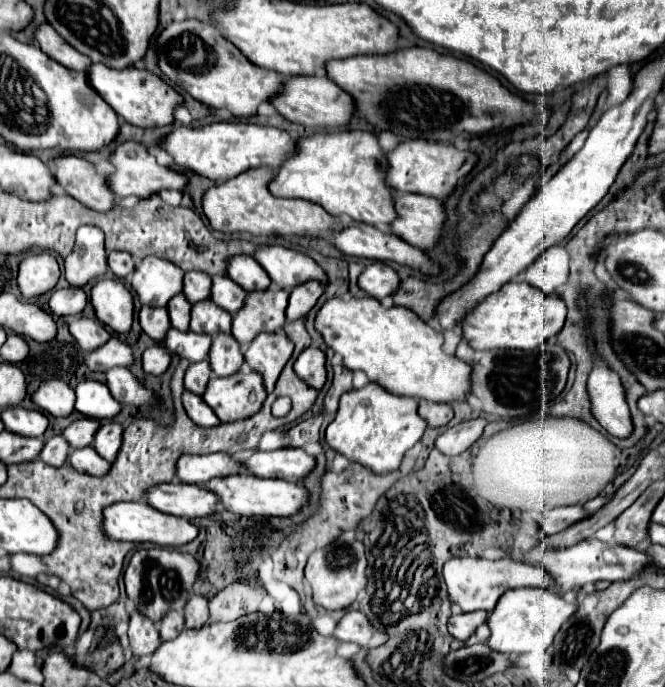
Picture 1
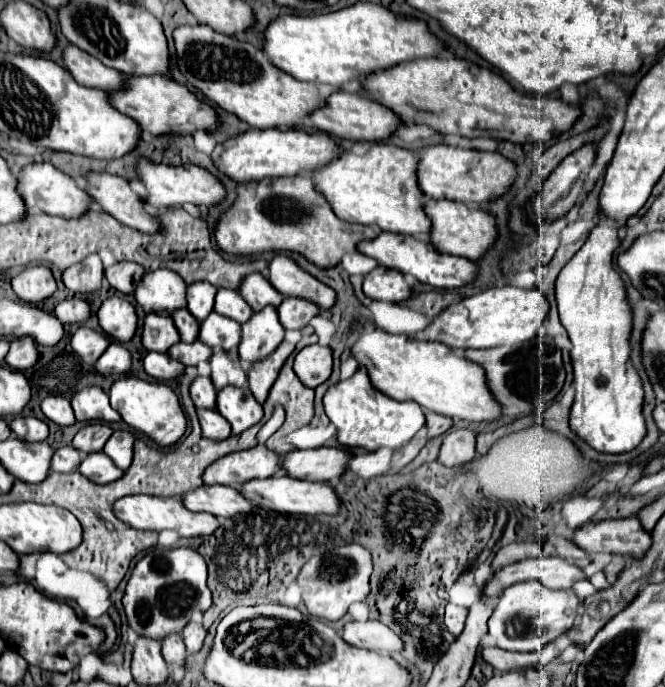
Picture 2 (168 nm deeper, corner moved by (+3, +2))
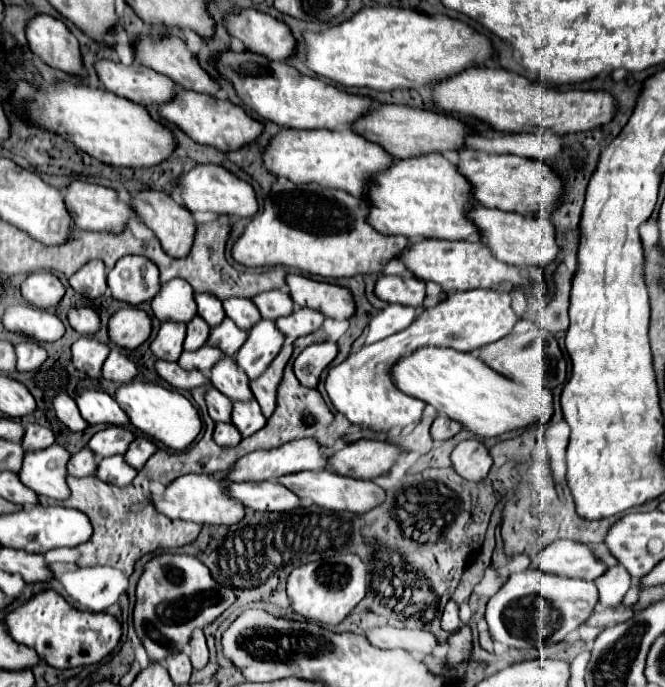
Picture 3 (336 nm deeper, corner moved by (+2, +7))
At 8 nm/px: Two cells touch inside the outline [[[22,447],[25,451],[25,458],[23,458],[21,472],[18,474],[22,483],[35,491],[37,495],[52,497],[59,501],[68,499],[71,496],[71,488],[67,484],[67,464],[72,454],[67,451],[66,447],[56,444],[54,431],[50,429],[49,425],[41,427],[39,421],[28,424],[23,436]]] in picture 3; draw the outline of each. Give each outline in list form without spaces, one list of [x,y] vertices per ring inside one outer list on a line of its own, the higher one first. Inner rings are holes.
[[[35,422],[26,426],[25,435],[22,440],[22,447],[25,452],[41,451],[56,444],[54,431],[49,425],[41,427],[41,422]]]
[[[58,444],[41,451],[25,452],[19,479],[37,495],[59,501],[68,499],[71,488],[67,484],[67,464],[71,457],[66,447]]]

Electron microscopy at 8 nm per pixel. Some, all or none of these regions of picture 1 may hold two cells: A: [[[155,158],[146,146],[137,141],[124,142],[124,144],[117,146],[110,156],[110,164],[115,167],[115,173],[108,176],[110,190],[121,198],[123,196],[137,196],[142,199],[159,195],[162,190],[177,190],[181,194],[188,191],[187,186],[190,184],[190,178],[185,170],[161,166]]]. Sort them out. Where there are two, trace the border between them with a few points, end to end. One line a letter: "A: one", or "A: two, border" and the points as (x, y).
A: one

